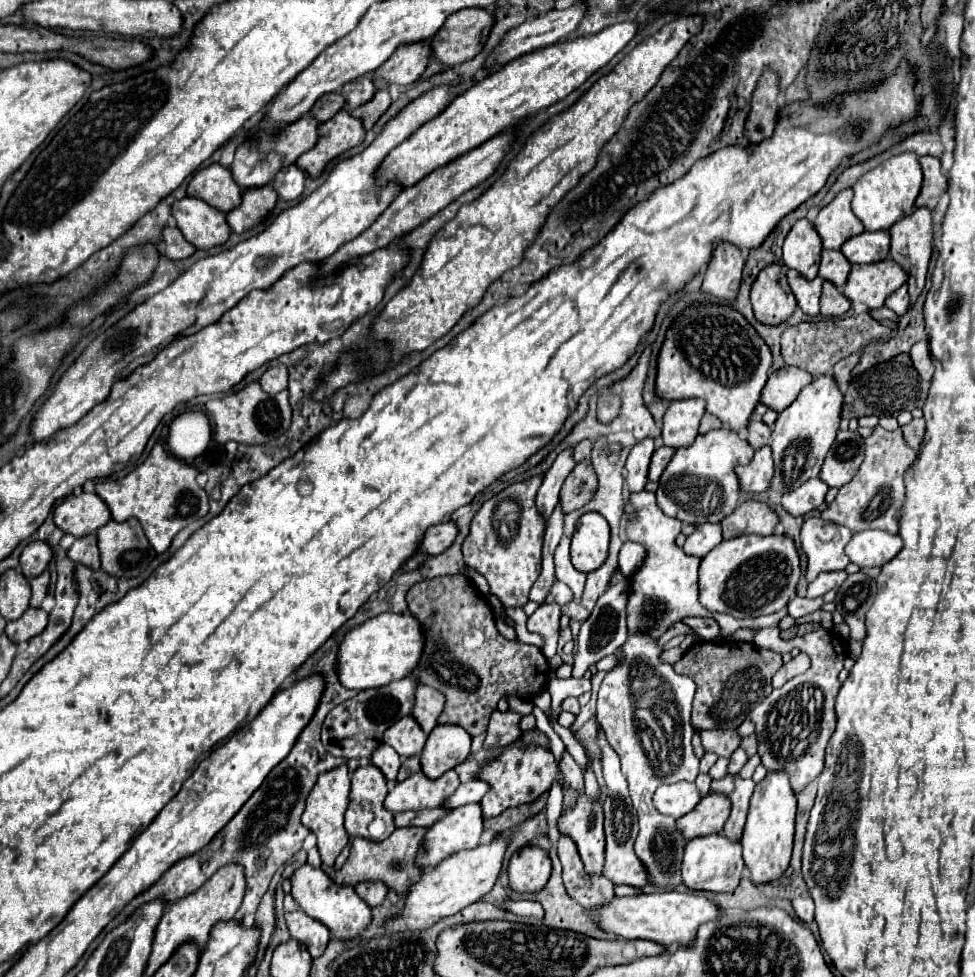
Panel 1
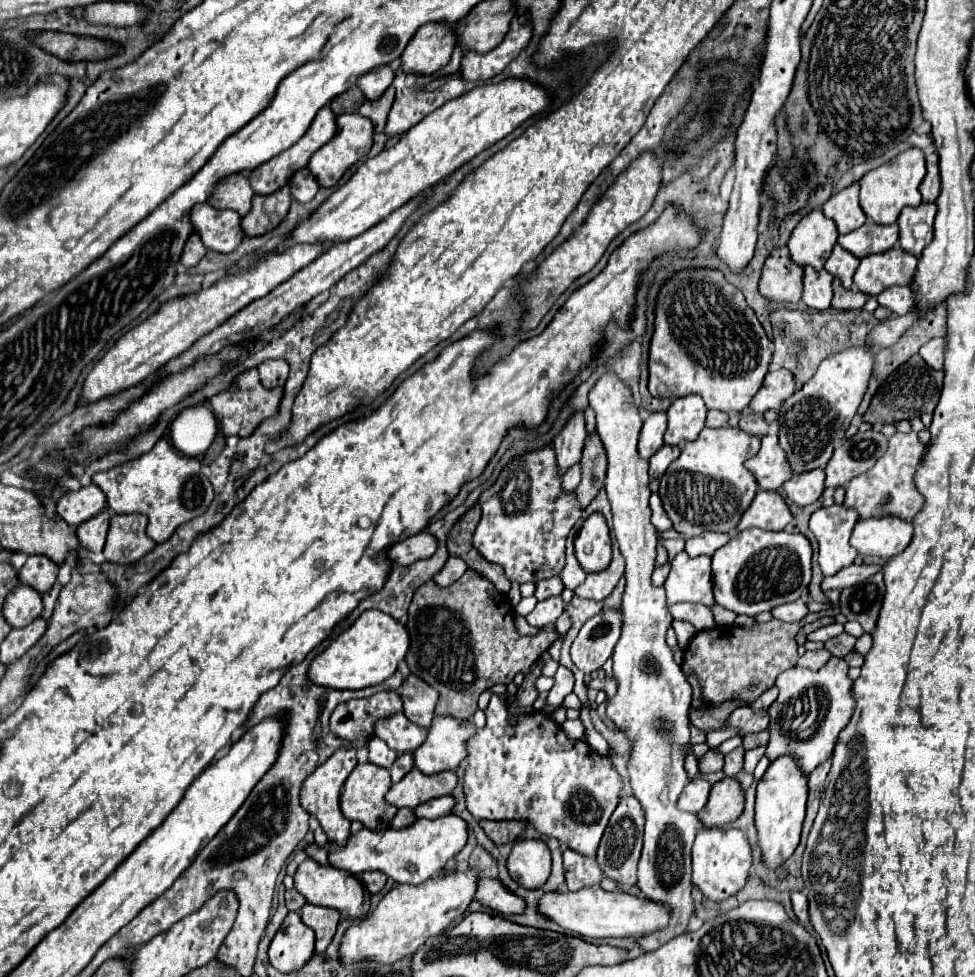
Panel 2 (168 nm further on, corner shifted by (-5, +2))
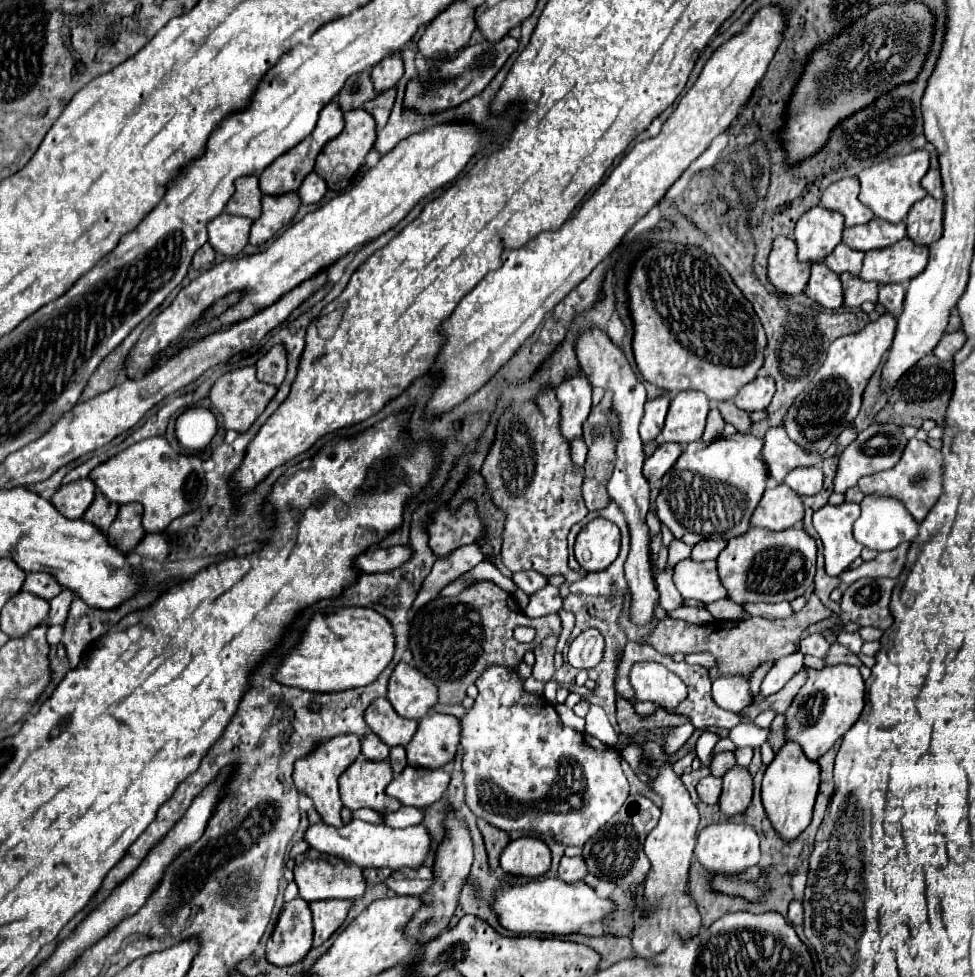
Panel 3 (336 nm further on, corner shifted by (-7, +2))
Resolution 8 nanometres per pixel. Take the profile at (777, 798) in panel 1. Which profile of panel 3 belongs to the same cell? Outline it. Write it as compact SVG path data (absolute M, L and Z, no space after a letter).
M786 742L776 758L766 768L762 780L762 804L766 816L782 840L798 838L812 820L812 808L818 794L820 784L820 768L818 762L812 762L804 756L802 748L796 742Z

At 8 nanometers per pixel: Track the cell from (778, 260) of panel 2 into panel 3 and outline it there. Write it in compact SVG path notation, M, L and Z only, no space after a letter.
M778 236L768 258L768 280L778 292L800 294L804 292L808 278L810 264L798 262L794 240L788 236Z

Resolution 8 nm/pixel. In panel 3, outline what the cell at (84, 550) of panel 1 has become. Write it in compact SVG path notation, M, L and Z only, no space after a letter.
M100 492L96 494L96 502L92 502L92 506L86 510L86 514L82 516L86 522L94 524L100 532L108 532L110 524L114 522L118 514L118 504L108 502Z

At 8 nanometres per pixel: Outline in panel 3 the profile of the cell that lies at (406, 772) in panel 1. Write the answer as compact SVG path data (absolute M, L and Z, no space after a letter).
M394 746L394 748L390 748L390 764L392 764L394 776L398 776L398 774L408 766L404 746Z

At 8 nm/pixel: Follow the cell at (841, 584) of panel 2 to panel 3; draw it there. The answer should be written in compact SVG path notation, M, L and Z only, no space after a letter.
M898 546L896 550L880 552L874 560L864 562L858 568L844 570L838 576L838 580L846 588L846 586L850 586L852 582L856 582L860 578L882 578L882 576L884 578L896 578L900 574L900 570L902 570L902 564L904 564L904 558L906 558L906 550L908 550L908 546Z

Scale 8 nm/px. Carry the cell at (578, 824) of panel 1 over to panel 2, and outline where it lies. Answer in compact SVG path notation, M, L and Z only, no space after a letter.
M492 694L486 714L486 726L476 730L468 742L468 766L464 772L466 808L476 820L526 820L540 834L554 836L570 850L596 856L602 832L620 802L622 778L610 762L610 756L596 754L586 742L570 740L566 732L554 722L552 714L532 712L522 714L516 722L508 718L508 704Z

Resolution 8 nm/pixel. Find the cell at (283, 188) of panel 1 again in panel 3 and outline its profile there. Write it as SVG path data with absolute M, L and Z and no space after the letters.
M308 174L302 182L302 186L298 188L298 196L302 200L302 204L318 204L326 194L326 182L318 176L318 174Z

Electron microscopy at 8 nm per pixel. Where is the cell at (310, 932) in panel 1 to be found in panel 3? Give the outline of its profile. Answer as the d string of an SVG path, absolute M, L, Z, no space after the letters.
M310 902L314 916L314 946L324 944L344 922L352 902Z

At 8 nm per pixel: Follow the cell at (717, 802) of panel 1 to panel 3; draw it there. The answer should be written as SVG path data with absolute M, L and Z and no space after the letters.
M734 766L724 774L724 786L718 800L720 812L726 816L742 814L752 800L752 776L746 768Z

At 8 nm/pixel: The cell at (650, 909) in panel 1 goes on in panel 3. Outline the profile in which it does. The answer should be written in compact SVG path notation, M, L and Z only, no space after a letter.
M542 878L508 890L498 890L494 902L494 912L504 928L512 932L542 932L550 936L576 934L582 926L604 922L614 910L616 904L608 898L600 898L586 882L568 884L560 878Z

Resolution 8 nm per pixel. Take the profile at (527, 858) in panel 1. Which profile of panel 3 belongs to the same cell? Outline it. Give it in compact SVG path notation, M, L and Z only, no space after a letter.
M522 836L504 848L500 866L506 874L534 880L550 870L550 850L540 838Z

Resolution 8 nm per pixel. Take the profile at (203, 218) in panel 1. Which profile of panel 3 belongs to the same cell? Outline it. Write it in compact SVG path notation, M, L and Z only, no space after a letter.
M222 212L212 222L208 222L208 242L218 254L236 256L248 244L250 226L252 220Z

